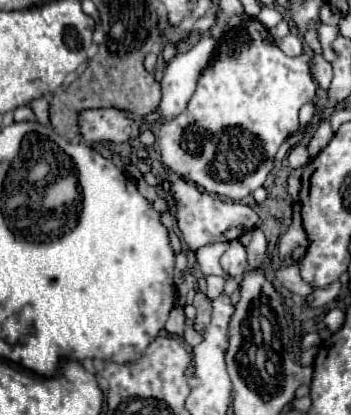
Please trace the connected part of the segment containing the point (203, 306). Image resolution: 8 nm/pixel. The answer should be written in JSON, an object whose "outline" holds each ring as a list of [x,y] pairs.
{"outline":[[[199,290],[195,294],[195,300],[193,300],[193,306],[195,306],[195,330],[203,330],[209,320],[211,320],[211,300]]]}

